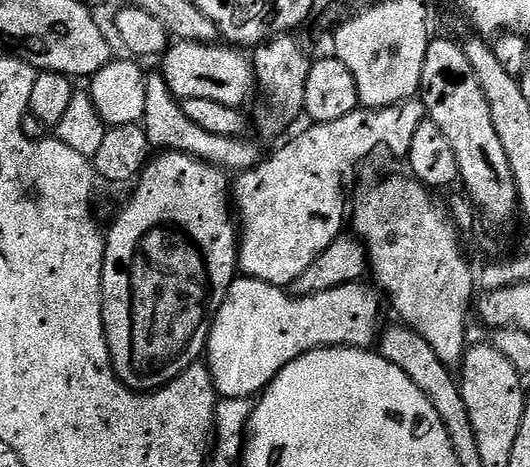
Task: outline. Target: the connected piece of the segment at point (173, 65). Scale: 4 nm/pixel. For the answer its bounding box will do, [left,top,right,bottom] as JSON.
[162,41,258,108]

